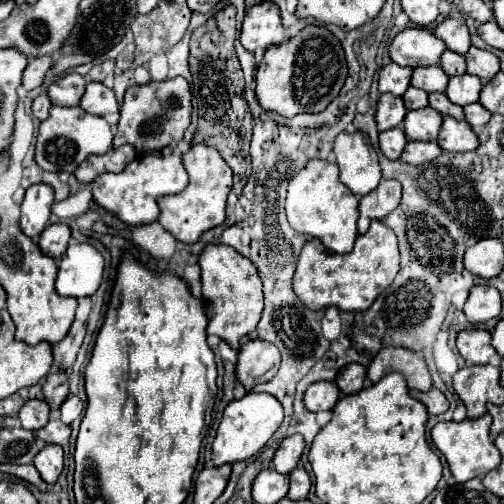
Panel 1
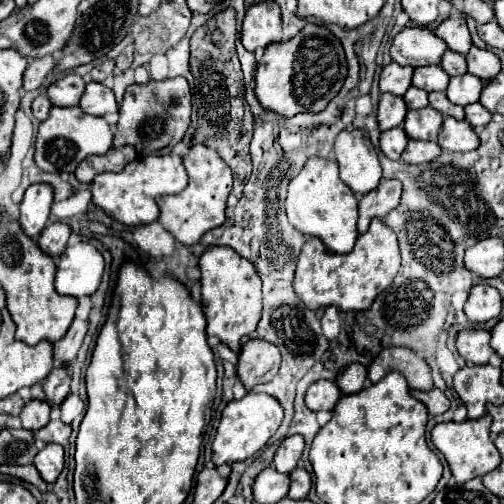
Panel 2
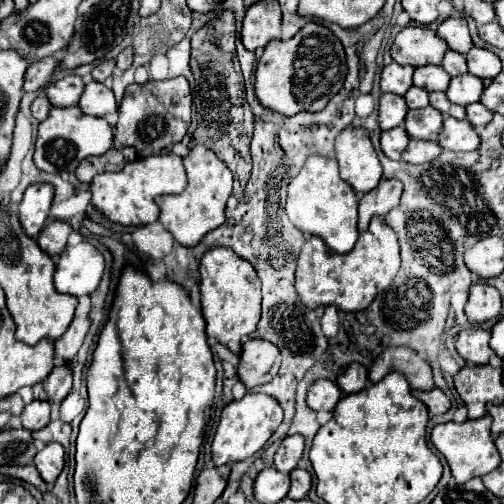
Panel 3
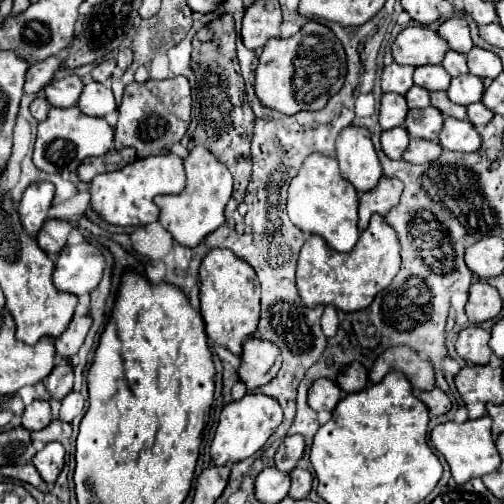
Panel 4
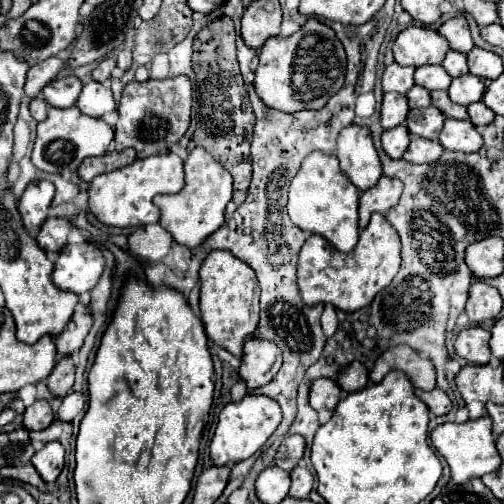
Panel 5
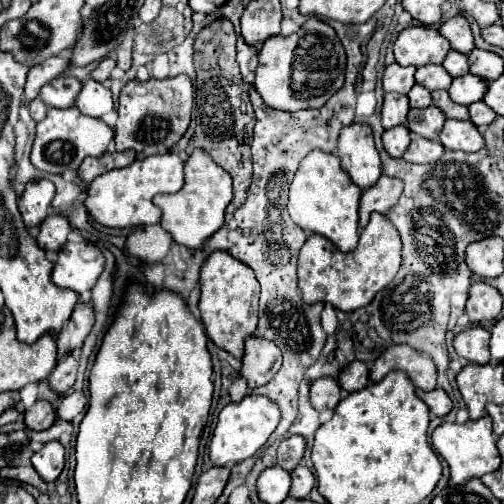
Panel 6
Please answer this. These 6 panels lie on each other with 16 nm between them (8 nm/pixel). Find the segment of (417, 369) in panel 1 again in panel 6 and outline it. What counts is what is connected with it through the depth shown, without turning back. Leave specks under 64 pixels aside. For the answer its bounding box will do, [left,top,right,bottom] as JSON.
[370,344,436,390]

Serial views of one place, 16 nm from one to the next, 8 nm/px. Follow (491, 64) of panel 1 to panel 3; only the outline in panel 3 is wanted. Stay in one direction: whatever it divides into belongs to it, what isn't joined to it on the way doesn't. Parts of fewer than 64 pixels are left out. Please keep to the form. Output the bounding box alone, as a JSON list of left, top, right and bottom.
[466,46,500,80]

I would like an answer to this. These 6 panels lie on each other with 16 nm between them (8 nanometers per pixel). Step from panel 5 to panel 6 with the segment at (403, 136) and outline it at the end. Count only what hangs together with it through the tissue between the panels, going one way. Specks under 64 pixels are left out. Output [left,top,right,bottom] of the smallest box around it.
[382,126,410,158]

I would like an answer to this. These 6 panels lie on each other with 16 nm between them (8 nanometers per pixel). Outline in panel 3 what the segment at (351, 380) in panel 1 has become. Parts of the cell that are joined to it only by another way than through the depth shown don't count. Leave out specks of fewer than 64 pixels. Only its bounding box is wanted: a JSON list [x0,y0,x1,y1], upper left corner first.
[336,362,368,394]

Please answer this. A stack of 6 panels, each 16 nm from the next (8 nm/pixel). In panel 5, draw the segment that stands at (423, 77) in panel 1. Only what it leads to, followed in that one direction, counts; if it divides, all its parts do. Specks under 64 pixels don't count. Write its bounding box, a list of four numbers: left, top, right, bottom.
[414,66,452,90]

